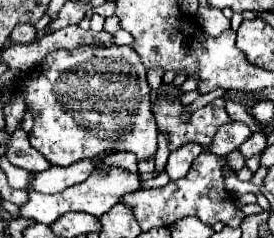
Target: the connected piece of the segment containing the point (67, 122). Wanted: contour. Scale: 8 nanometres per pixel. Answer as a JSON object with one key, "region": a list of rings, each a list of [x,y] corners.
{"region":[[[81,46],[77,50],[57,50],[51,52],[43,62],[31,72],[31,76],[21,82],[21,88],[27,90],[25,102],[31,106],[35,126],[29,132],[29,142],[35,146],[51,164],[69,166],[77,160],[95,158],[103,152],[133,152],[137,160],[149,160],[157,154],[157,136],[159,128],[151,112],[151,86],[145,76],[145,68],[139,66],[139,56],[131,46]]]}

